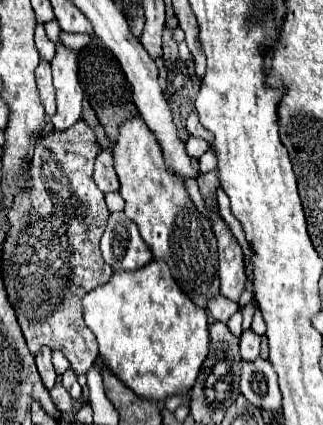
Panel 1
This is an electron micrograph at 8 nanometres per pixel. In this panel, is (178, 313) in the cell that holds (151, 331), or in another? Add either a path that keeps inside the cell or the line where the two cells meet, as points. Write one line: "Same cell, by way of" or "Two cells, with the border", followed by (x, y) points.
Same cell, by way of (181, 328)

